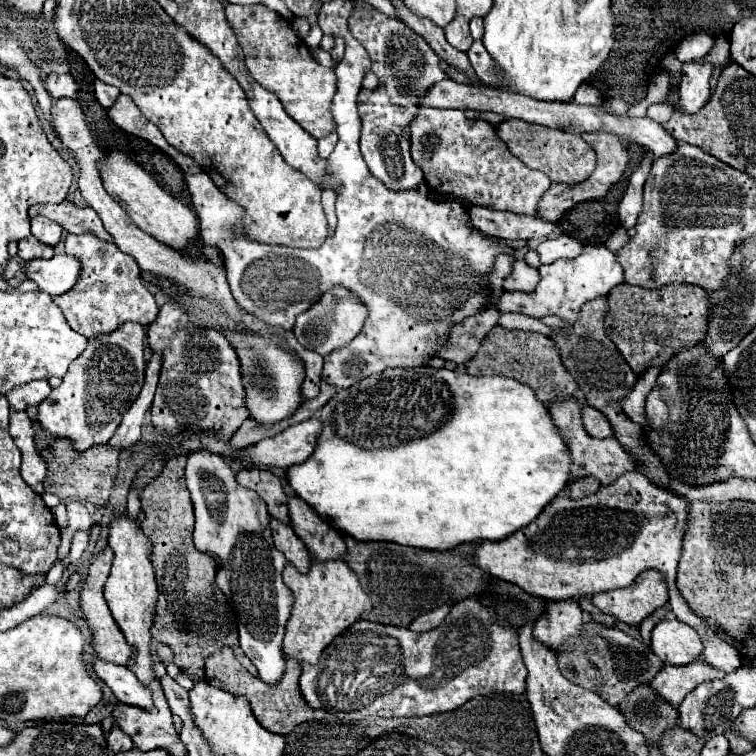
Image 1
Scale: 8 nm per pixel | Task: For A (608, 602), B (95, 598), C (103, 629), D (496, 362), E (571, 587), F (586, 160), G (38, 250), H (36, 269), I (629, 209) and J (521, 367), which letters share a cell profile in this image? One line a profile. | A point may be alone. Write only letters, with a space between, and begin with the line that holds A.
A
B C
D J
E
F
G
H
I

